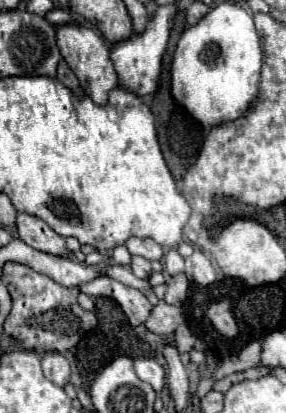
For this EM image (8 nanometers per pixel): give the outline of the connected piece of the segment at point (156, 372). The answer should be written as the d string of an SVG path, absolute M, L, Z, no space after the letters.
M148 357L134 359L134 371L142 381L150 383L156 393L162 391L162 387L164 387L164 369L156 359L148 359Z

